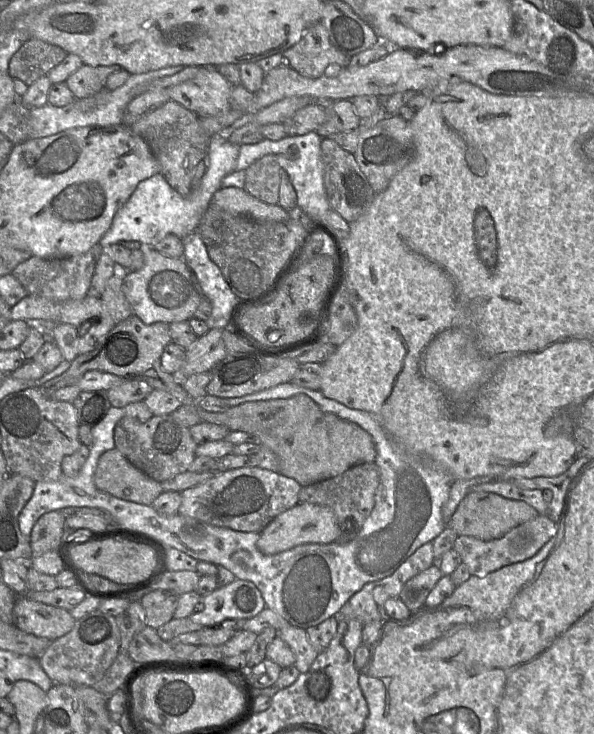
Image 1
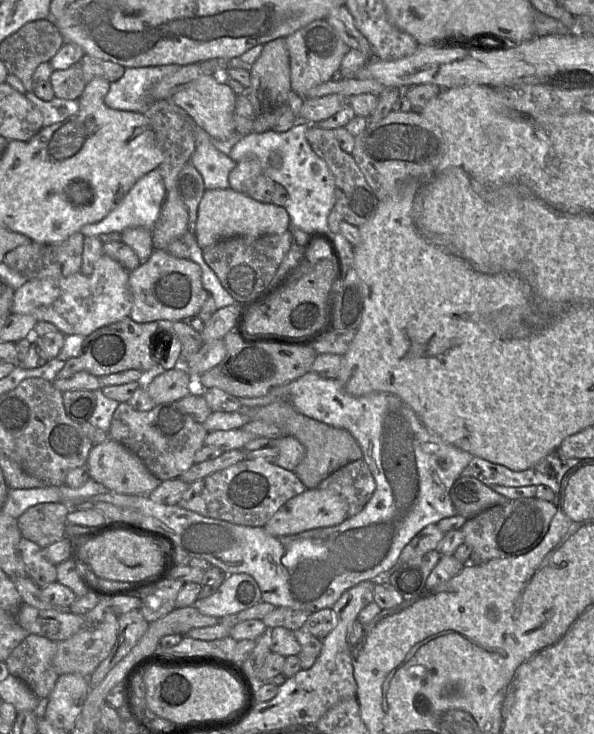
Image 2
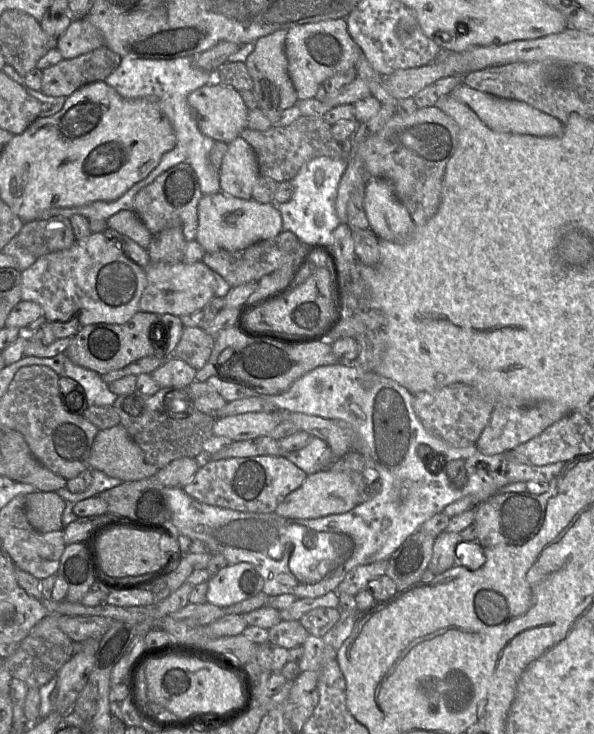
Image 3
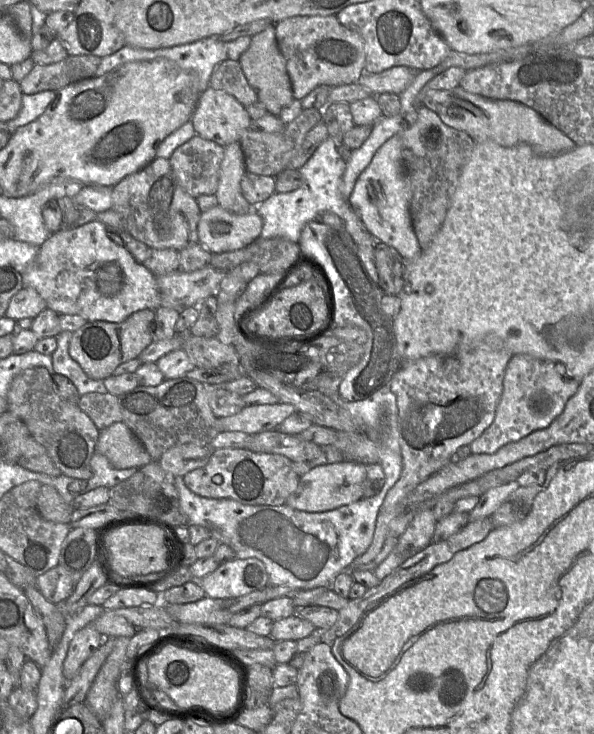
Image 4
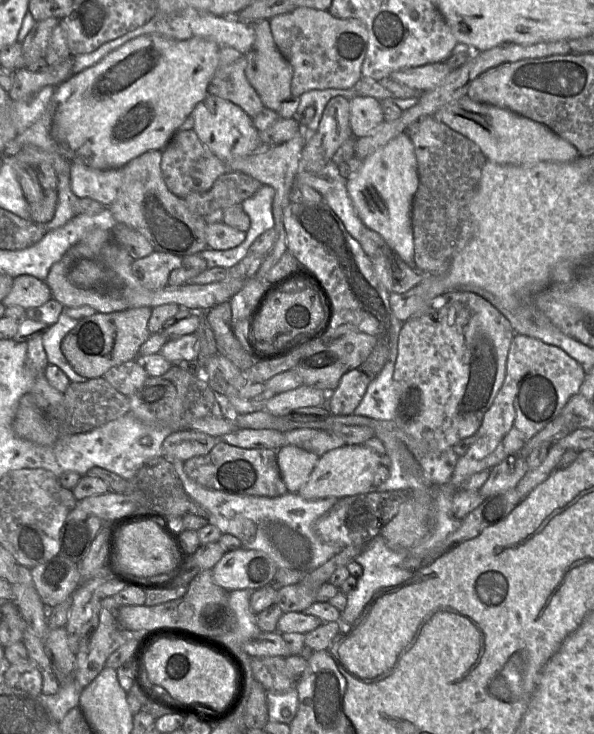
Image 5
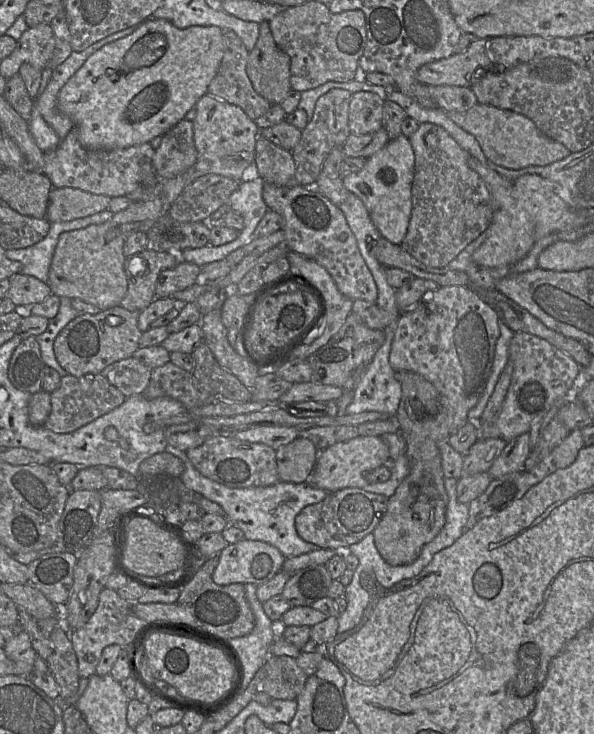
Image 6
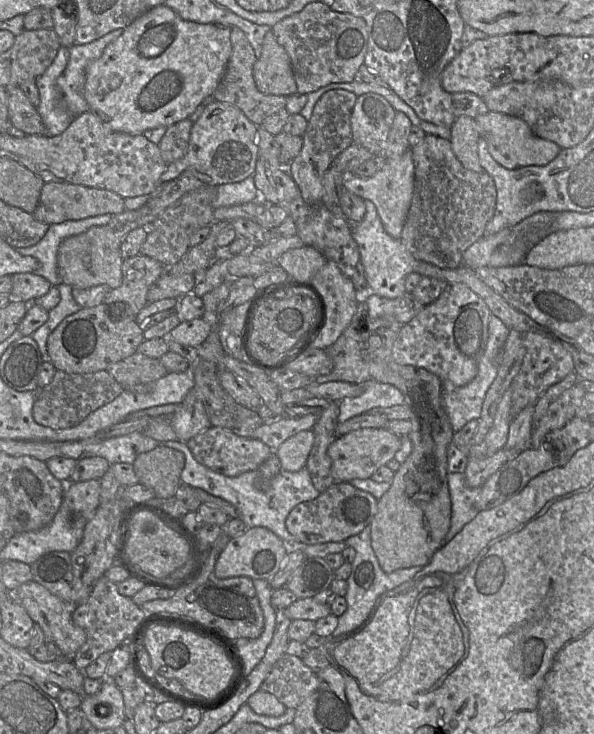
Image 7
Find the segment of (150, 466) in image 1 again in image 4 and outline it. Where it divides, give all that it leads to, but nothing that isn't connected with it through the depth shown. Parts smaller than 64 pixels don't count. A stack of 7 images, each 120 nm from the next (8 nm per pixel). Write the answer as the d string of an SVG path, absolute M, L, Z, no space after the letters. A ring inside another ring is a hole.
M187 376L176 379L164 379L157 386L142 386L118 396L123 421L144 446L152 460L159 461L170 448L193 443L200 446L211 446L211 441L220 433L219 418L214 415L208 402L206 384Z

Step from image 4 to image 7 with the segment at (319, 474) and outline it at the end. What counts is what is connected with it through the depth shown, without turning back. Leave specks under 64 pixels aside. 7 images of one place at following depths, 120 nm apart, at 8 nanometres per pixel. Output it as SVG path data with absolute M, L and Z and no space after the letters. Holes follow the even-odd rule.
M364 428L338 437L328 449L332 460L331 474L335 483L371 478L377 469L394 459L401 446L401 437L385 428Z

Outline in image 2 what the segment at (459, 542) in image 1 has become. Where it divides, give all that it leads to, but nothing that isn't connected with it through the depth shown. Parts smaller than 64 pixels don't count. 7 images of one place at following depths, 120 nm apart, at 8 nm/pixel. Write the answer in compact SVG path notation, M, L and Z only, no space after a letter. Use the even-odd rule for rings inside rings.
M523 497L497 504L467 519L461 530L464 543L471 551L472 563L515 557L531 551L547 533L554 514L553 501Z

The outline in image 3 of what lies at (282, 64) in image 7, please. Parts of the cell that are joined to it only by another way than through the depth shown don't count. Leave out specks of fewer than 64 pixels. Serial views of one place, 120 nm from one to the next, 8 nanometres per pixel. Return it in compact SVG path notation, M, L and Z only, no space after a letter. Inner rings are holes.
M277 30L267 36L257 39L254 50L245 61L246 68L253 80L252 92L259 103L259 109L270 120L272 125L277 125L281 113L298 100L297 92L288 73L288 60L285 53L285 39L287 30Z

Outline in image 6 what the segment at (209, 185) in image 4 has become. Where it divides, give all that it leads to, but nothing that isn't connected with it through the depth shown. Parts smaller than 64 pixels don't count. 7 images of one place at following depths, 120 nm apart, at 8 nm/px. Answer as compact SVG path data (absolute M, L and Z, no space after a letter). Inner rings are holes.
M182 119L163 135L152 158L153 167L160 179L170 179L187 171L196 161L193 121Z

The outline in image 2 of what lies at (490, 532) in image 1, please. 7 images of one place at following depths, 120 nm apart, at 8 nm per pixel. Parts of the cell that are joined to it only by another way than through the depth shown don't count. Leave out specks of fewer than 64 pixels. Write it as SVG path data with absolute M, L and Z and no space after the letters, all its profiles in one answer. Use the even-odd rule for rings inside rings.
M460 476L455 480L450 489L450 498L456 515L465 519L475 517L492 506L511 500L476 478L467 476Z

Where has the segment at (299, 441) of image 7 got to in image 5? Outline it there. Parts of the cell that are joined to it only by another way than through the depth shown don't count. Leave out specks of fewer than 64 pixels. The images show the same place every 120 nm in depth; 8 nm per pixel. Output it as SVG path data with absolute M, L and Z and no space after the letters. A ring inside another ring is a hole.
M293 445L276 451L281 477L290 493L297 493L307 482L319 456Z

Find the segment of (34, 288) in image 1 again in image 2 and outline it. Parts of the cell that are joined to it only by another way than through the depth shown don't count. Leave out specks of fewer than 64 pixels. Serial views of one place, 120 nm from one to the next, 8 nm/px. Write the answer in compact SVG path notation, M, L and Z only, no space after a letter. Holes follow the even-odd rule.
M77 232L54 244L31 241L9 251L4 263L27 280L67 277L81 272L84 238Z

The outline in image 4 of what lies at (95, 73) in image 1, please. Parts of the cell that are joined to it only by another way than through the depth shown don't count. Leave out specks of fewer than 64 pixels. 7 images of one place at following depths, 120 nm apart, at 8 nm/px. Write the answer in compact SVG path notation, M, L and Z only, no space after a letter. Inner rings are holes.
M68 55L60 62L35 64L30 73L19 84L25 95L41 91L59 91L63 87L95 76L101 58L94 55Z

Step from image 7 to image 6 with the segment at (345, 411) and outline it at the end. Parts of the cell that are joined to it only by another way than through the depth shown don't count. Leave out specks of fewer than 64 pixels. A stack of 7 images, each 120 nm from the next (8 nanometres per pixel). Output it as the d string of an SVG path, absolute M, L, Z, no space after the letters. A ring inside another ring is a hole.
M398 318L383 329L384 343L364 370L345 414L376 411L389 416L396 415L401 400L401 385L391 368L389 354Z

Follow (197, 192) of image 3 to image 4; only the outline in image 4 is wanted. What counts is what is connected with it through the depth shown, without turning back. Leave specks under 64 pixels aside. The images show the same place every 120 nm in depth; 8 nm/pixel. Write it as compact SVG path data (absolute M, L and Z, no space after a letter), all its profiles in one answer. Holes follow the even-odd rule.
M155 157L142 169L112 187L112 209L125 221L125 230L151 249L178 252L199 243L198 222L201 211L197 199L189 195L175 177L169 159Z

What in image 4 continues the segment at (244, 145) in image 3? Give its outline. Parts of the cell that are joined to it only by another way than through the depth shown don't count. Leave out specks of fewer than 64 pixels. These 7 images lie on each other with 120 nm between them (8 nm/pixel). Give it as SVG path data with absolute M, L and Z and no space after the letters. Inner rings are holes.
M240 141L225 146L216 197L218 205L239 215L252 210L252 206L241 192L241 179L245 173L245 160Z

